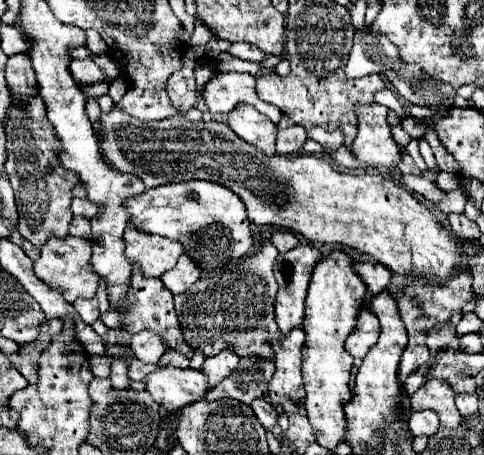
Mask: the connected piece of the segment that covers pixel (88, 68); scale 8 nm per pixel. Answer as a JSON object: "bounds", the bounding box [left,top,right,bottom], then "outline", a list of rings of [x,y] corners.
{"bounds":[69,58,111,84],"outline":[[[91,58],[73,60],[69,64],[69,70],[71,70],[73,78],[79,80],[81,84],[95,84],[95,82],[107,82],[107,84],[111,84],[111,78],[107,78],[103,74],[103,70]]]}

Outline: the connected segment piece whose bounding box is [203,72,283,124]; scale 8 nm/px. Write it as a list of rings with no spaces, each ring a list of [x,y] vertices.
[[[217,74],[203,88],[203,100],[209,112],[229,114],[237,104],[245,102],[261,110],[273,124],[279,124],[281,112],[277,106],[265,104],[255,94],[255,78],[251,74]]]

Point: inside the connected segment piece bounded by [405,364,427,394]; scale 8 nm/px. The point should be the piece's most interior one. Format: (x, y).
(416, 381)

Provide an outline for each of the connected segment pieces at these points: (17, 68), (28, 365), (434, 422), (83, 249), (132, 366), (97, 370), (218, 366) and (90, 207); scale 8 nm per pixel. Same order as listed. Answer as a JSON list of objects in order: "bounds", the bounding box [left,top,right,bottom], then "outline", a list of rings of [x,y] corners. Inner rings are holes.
[{"bounds":[5,52,37,102],"outline":[[[21,52],[21,54],[9,56],[5,76],[7,76],[7,84],[9,84],[11,94],[19,102],[27,96],[37,96],[37,80],[35,80],[33,66],[29,64],[29,54]]]},{"bounds":[9,336,41,384],"outline":[[[41,336],[37,340],[33,340],[33,344],[21,346],[19,348],[21,352],[15,352],[15,354],[9,356],[11,364],[27,378],[29,384],[35,384],[37,382],[37,362],[39,362],[37,348],[41,348]],[[25,350],[31,350],[31,352],[25,352]]]},{"bounds":[409,412,439,436],"outline":[[[413,412],[409,418],[409,430],[413,436],[433,436],[439,430],[439,420],[435,412]]]},{"bounds":[35,236,99,302],"outline":[[[65,236],[65,238],[53,238],[47,240],[39,248],[39,258],[35,262],[35,274],[51,288],[59,290],[67,302],[75,302],[77,298],[93,298],[99,276],[89,268],[91,262],[91,242],[77,236]]]},{"bounds":[127,356,157,380],"outline":[[[131,356],[127,360],[129,360],[129,378],[131,380],[145,380],[145,376],[151,374],[153,368],[157,368],[153,364],[145,364],[141,360],[135,360],[135,356]]]},{"bounds":[91,356,113,378],"outline":[[[91,356],[91,370],[95,376],[99,378],[107,378],[109,376],[109,364],[113,364],[113,356]]]},{"bounds":[201,350,239,388],"outline":[[[223,350],[213,358],[205,358],[201,370],[209,380],[209,388],[217,386],[223,378],[227,378],[237,368],[237,364],[239,364],[239,358],[229,350]]]},{"bounds":[71,198,97,218],"outline":[[[75,198],[73,204],[71,204],[71,210],[73,210],[75,216],[81,214],[85,218],[93,218],[97,214],[97,206],[91,200],[87,200],[87,198]]]}]

